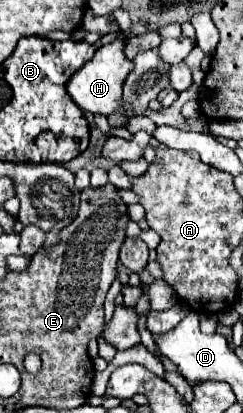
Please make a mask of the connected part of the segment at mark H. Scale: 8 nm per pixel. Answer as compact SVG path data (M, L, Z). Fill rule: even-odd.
M116 39L108 45L102 45L96 51L94 59L88 61L80 71L76 71L72 75L72 79L68 81L66 87L68 87L70 97L82 111L110 117L110 115L122 111L122 85L132 69L134 69L134 63L124 55L124 41Z

